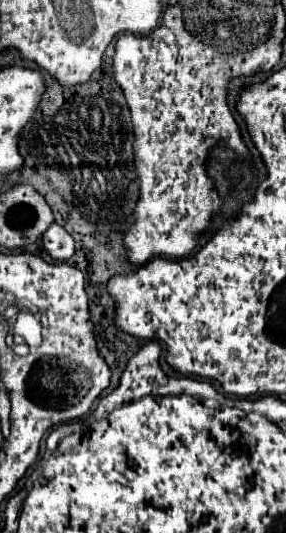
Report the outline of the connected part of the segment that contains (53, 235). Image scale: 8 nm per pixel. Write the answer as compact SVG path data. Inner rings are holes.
M52 223L48 227L48 231L44 231L42 241L44 241L44 249L52 255L52 259L66 261L66 259L70 259L74 255L74 239L58 223Z

